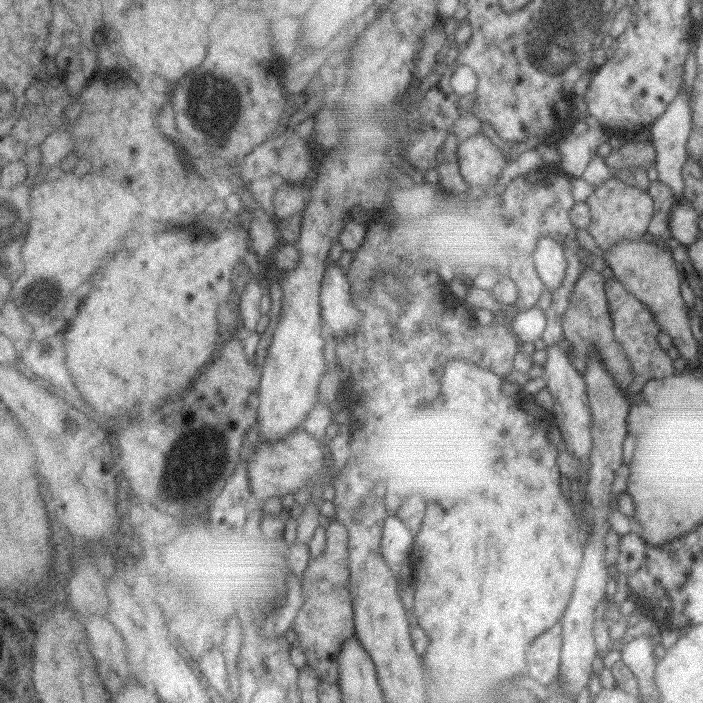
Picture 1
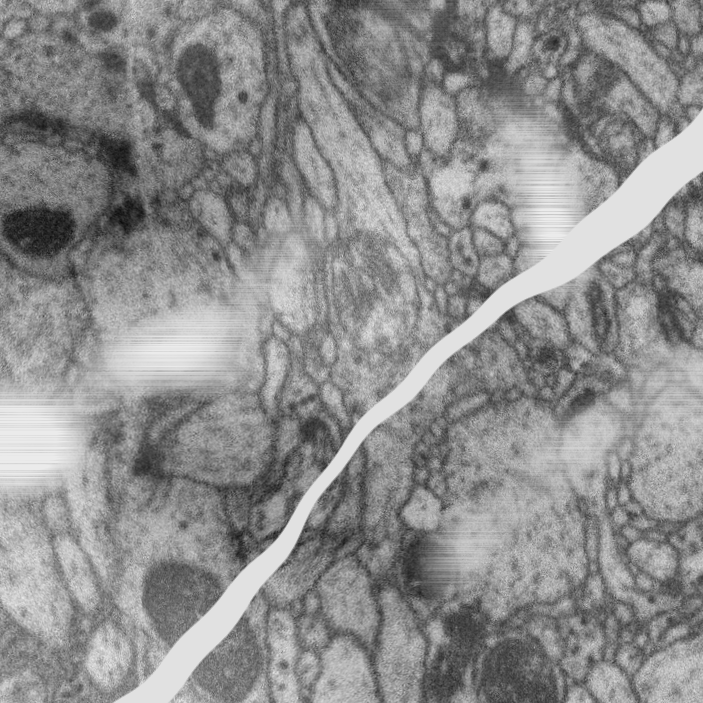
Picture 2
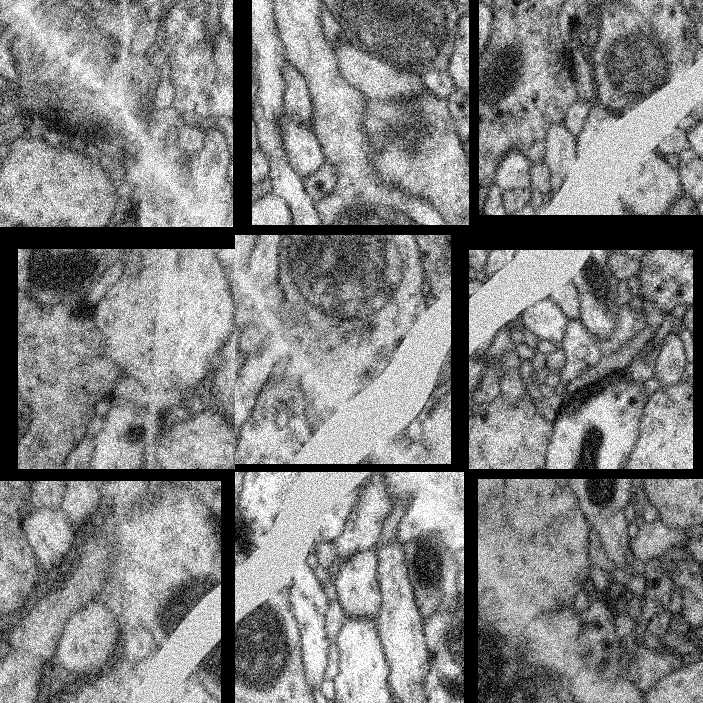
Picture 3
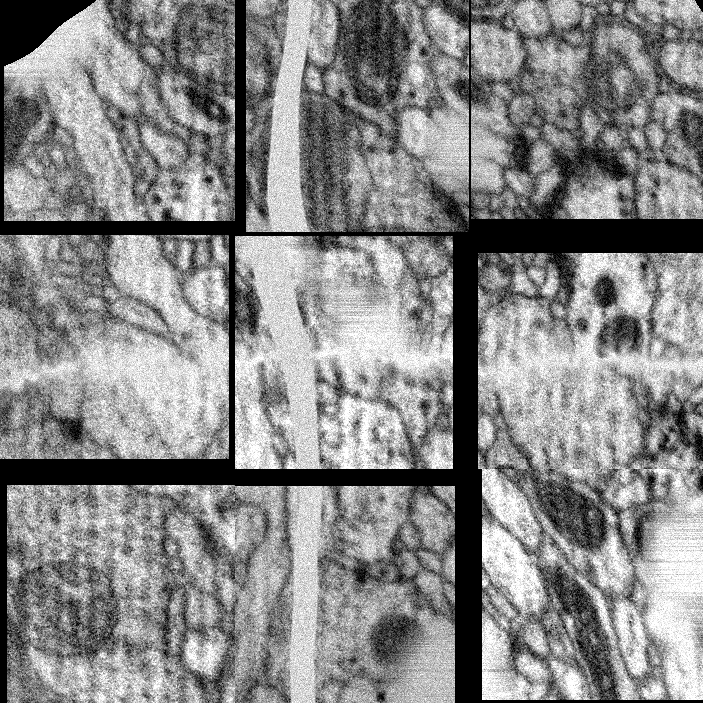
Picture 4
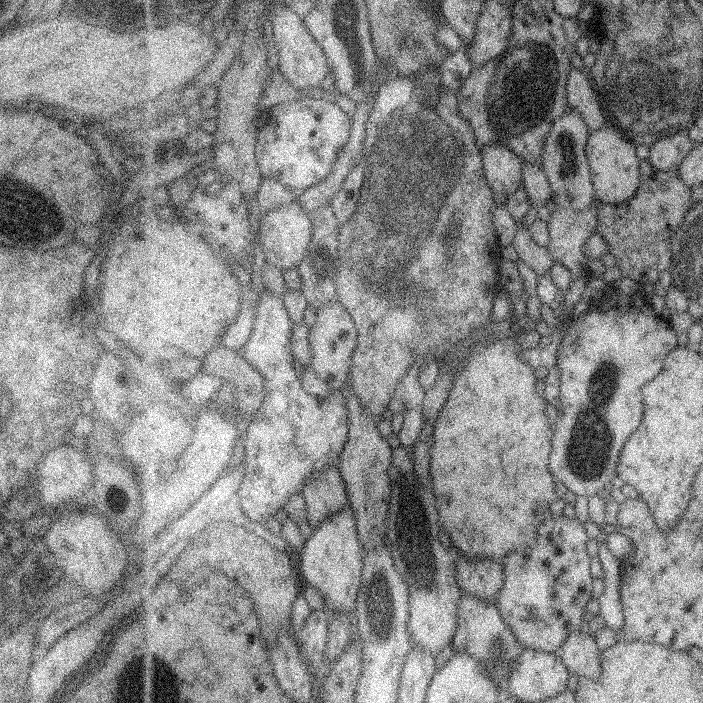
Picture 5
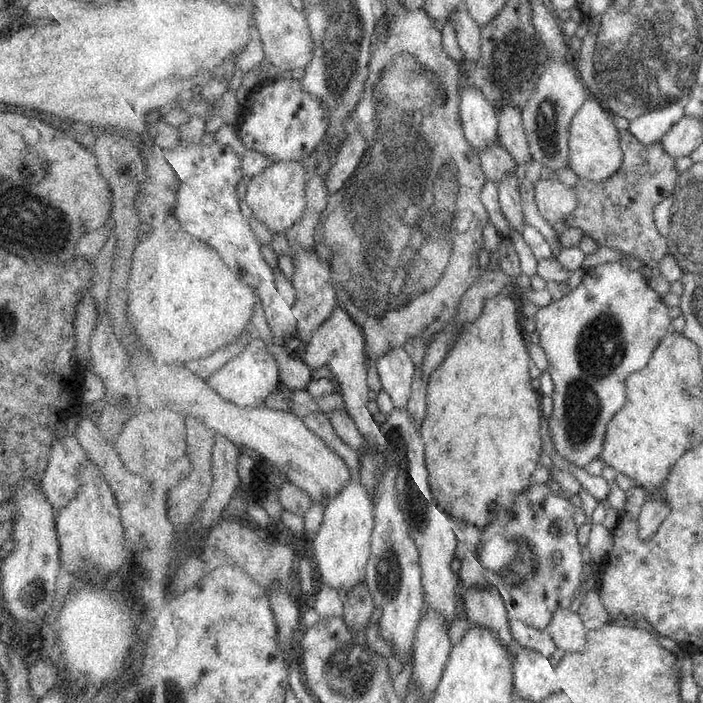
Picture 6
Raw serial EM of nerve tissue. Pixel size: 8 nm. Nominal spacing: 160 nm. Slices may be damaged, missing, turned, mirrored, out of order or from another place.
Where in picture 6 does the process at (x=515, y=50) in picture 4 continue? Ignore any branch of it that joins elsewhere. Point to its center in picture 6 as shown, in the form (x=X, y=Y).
(x=597, y=153)

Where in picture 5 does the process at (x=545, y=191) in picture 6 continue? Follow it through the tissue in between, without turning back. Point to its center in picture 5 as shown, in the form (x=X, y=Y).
(x=569, y=231)

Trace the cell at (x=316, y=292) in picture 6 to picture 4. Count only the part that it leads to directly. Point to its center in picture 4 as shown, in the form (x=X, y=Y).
(x=359, y=371)

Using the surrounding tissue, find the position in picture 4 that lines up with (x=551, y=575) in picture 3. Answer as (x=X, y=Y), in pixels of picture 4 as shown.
(x=627, y=451)

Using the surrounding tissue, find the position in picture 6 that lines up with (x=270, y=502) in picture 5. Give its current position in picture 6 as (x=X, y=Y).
(x=281, y=516)

